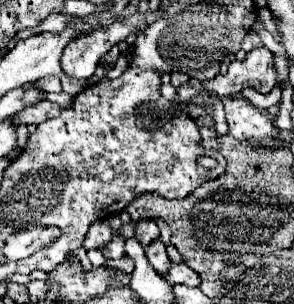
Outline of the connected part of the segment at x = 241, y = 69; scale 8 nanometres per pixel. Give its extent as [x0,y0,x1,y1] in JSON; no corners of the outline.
[227,46,277,94]

